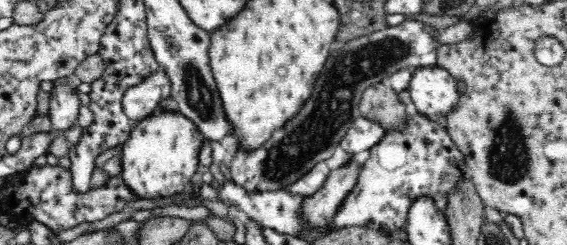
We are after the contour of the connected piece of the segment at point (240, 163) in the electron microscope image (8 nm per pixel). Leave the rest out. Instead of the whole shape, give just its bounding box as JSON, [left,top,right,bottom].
[230,21,437,193]

